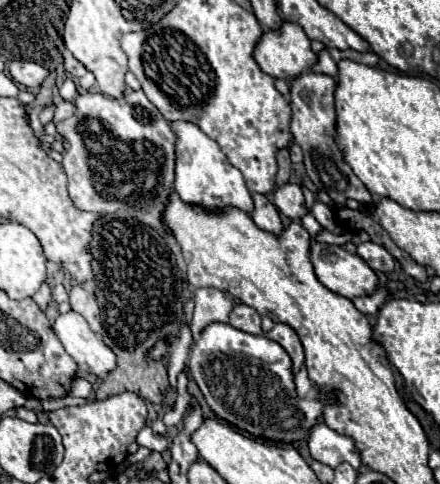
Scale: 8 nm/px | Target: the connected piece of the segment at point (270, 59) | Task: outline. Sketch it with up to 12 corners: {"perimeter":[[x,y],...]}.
{"perimeter":[[303,28],[263,32],[253,58],[265,74],[299,76],[317,60]]}

